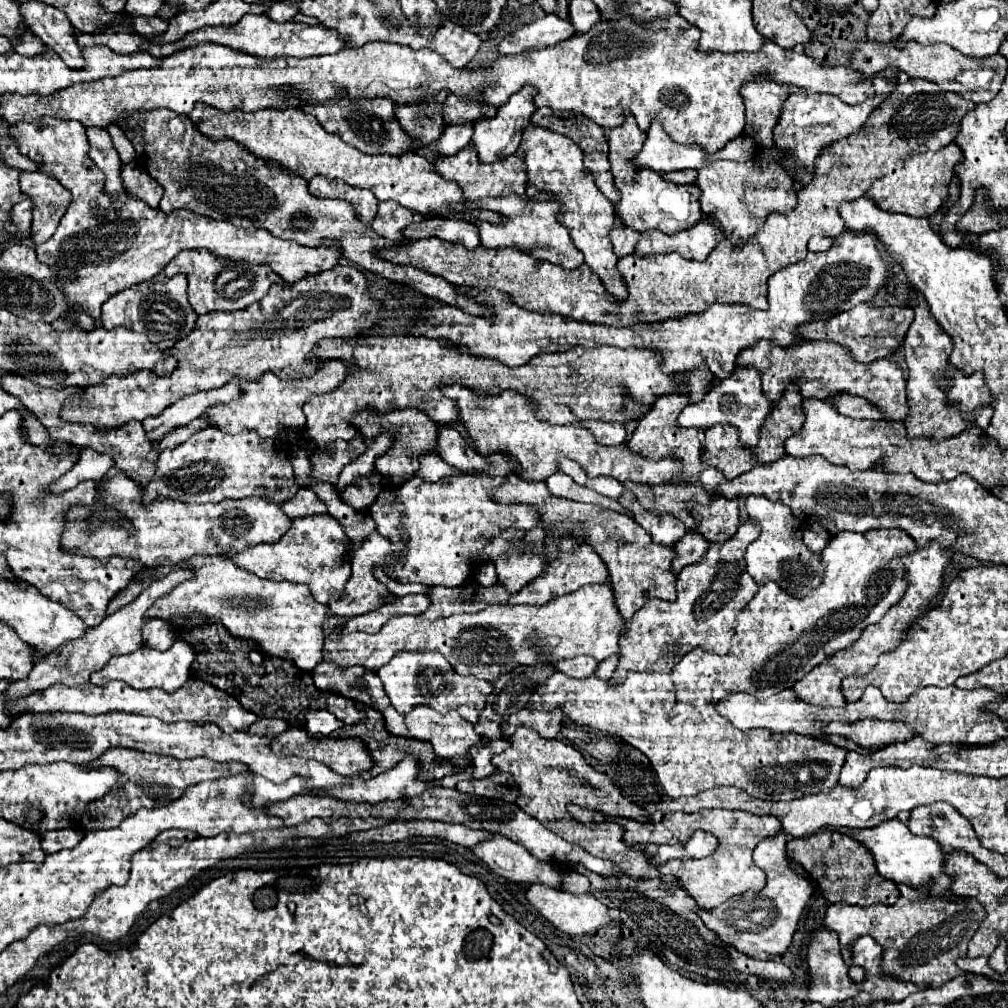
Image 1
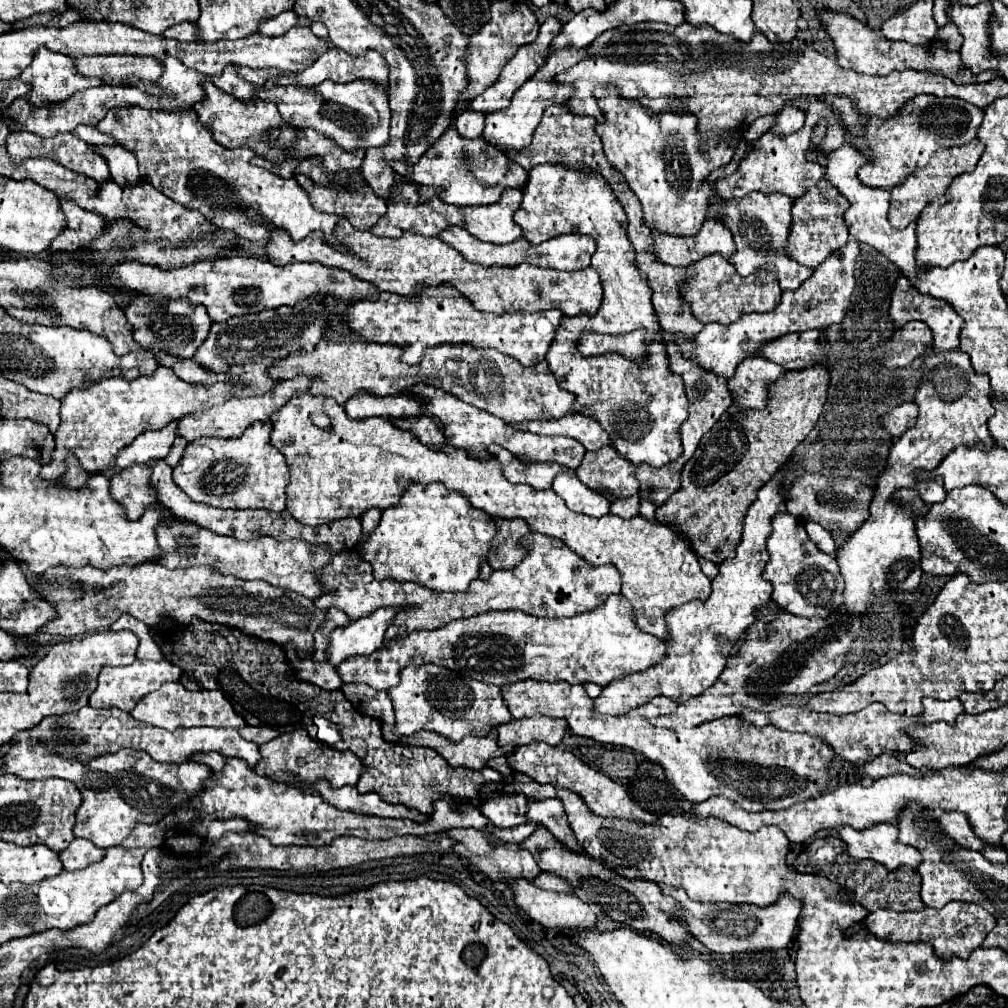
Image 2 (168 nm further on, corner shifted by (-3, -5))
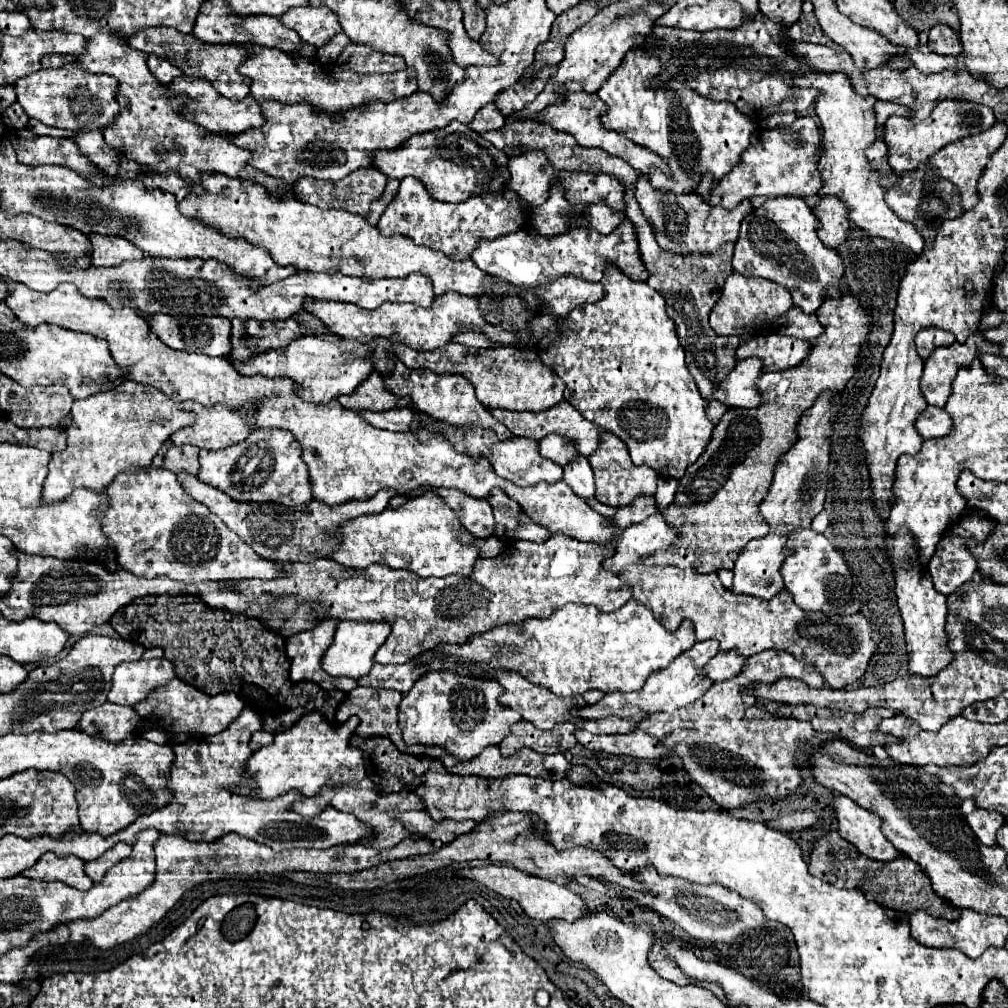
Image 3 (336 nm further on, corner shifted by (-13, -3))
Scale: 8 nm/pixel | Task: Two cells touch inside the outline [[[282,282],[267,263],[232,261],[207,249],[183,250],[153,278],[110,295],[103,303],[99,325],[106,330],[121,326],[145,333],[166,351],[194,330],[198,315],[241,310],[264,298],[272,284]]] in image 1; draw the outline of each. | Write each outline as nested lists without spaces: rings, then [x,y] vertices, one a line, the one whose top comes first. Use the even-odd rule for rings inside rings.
[[[207,249],[183,250],[164,267],[168,276],[183,273],[188,280],[188,302],[197,315],[212,311],[232,312],[250,306],[267,295],[274,283],[282,279],[267,263],[232,261]]]
[[[160,268],[153,278],[110,295],[103,303],[99,325],[106,330],[121,326],[145,333],[150,342],[166,351],[194,330],[197,317],[188,302],[187,278],[183,273],[168,276],[164,268]]]

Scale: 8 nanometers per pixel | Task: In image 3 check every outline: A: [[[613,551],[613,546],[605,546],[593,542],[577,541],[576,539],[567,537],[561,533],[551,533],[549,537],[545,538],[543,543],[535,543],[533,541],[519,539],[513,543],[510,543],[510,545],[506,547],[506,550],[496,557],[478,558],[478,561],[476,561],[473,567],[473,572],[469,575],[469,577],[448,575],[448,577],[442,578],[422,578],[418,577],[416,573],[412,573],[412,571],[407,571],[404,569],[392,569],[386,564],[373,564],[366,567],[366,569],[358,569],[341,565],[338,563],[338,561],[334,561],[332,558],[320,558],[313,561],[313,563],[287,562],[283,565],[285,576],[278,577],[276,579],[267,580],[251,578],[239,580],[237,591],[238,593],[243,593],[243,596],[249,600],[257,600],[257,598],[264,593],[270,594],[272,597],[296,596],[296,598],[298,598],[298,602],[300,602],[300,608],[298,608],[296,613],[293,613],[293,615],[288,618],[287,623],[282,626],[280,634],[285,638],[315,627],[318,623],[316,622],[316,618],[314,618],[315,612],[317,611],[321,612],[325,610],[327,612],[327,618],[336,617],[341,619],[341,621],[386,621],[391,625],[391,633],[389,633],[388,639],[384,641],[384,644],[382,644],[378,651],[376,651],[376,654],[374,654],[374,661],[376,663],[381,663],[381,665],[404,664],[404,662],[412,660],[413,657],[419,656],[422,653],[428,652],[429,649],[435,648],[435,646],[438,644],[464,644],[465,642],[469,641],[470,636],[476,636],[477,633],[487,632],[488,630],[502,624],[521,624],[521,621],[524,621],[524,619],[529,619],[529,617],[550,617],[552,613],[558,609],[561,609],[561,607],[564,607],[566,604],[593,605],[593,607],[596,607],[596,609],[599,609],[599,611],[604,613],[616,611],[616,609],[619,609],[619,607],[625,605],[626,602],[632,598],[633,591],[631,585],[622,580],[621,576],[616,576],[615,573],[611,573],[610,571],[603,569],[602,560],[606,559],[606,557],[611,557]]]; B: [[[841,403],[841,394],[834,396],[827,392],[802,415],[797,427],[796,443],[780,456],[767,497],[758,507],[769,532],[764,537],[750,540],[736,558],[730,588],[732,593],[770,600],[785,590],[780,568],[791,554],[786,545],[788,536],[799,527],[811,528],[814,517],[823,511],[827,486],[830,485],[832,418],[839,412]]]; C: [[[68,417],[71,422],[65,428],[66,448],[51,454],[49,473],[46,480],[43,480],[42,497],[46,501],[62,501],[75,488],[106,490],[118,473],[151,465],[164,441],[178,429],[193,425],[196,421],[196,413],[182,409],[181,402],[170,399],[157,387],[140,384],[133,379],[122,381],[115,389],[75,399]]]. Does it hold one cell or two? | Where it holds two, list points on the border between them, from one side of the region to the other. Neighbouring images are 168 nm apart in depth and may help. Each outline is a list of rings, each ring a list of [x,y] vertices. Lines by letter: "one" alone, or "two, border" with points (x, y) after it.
A: one
B: one
C: one

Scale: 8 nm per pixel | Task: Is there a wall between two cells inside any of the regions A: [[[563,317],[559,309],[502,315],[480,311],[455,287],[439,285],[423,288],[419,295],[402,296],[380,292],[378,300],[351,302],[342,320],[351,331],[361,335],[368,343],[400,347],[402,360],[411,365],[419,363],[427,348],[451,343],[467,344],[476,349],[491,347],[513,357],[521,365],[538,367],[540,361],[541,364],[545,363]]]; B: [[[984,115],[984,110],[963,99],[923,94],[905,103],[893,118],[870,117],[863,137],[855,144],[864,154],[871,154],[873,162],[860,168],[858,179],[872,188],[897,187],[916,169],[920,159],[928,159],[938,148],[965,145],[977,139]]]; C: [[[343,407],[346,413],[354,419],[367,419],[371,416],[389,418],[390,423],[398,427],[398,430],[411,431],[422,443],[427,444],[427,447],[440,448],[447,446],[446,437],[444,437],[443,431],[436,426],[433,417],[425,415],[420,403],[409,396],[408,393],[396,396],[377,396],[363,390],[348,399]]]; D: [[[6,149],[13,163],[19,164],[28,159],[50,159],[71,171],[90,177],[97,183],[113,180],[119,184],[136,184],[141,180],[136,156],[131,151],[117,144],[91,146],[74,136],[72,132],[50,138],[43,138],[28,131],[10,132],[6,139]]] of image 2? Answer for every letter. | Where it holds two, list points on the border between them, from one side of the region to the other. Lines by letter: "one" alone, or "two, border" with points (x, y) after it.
A: one
B: one
C: two, border (423, 414), (406, 417), (389, 418)
D: two, border (92, 146), (91, 148), (105, 161), (111, 179)

